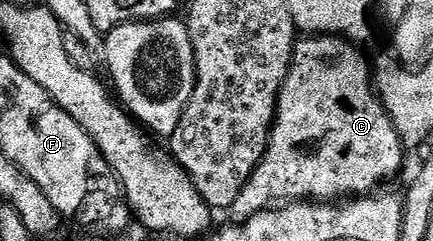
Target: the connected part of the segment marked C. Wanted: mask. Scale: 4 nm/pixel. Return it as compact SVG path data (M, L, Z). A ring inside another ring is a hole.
M306 36L298 40L293 47L293 58L287 71L287 79L279 91L277 100L277 118L273 121L273 129L269 132L269 145L265 149L265 158L257 164L255 171L247 179L247 183L239 191L239 199L235 199L231 216L234 222L244 223L255 216L256 213L264 213L270 208L271 203L337 203L342 199L352 199L362 195L369 195L374 192L376 185L381 185L384 181L389 181L401 169L401 164L405 161L407 150L401 144L399 135L391 123L391 119L385 110L385 104L378 97L374 86L374 74L371 66L365 62L365 57L353 46L352 40L344 36Z

